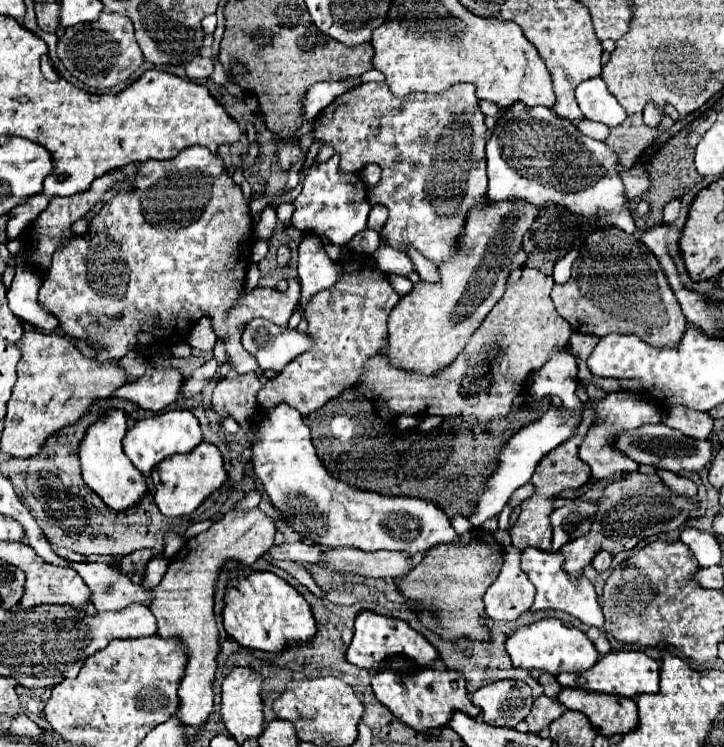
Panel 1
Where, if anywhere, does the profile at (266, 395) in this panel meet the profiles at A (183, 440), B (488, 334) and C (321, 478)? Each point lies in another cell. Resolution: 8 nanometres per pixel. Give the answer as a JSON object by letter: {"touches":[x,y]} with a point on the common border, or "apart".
{"A":"apart","B":{"touches":[364,366]},"C":{"touches":[288,405]}}

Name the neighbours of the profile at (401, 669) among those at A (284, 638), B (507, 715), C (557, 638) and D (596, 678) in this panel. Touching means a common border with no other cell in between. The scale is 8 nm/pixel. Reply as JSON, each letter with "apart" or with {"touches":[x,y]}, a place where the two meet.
{"A":"apart","B":{"touches":[475,705]},"C":"apart","D":"apart"}

